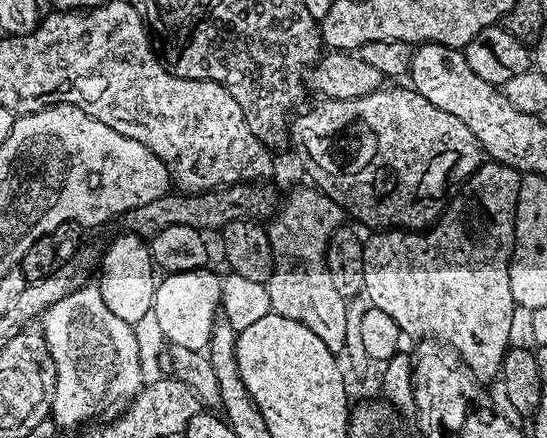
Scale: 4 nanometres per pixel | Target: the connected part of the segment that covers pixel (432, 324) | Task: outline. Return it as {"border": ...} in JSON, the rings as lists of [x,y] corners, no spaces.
{"border":[[[496,162],[482,163],[481,167],[464,181],[461,193],[454,195],[446,203],[445,211],[441,213],[437,223],[424,230],[377,230],[372,233],[370,240],[364,241],[363,250],[363,296],[372,307],[383,310],[383,314],[391,314],[395,322],[400,326],[402,333],[409,336],[438,336],[446,340],[455,351],[461,355],[460,363],[468,371],[472,372],[476,379],[488,382],[496,377],[501,370],[501,363],[510,345],[508,335],[510,333],[511,314],[514,307],[511,294],[511,278],[509,277],[509,263],[513,261],[513,243],[515,242],[515,230],[517,229],[517,203],[519,202],[519,190],[521,189],[522,173],[515,168],[508,168],[506,164]]]}

